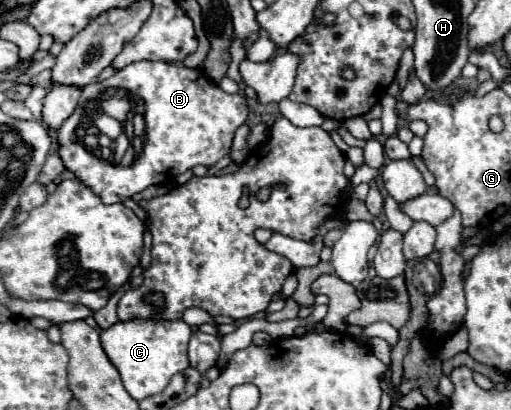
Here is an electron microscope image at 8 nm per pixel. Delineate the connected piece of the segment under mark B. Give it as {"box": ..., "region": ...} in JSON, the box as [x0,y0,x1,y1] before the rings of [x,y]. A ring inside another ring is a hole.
{"box":[59,62,249,204],"region":[[[133,62],[117,70],[111,78],[83,88],[83,98],[75,112],[59,128],[59,156],[65,168],[87,184],[105,204],[115,204],[131,198],[135,192],[153,184],[163,184],[191,170],[197,164],[213,166],[231,150],[235,130],[247,120],[249,106],[243,94],[227,94],[215,82],[203,76],[201,70],[177,66],[173,62]],[[107,88],[123,88],[137,94],[145,102],[145,144],[131,166],[111,164],[97,158],[81,140],[75,140],[75,128],[81,122],[85,106]]]}

